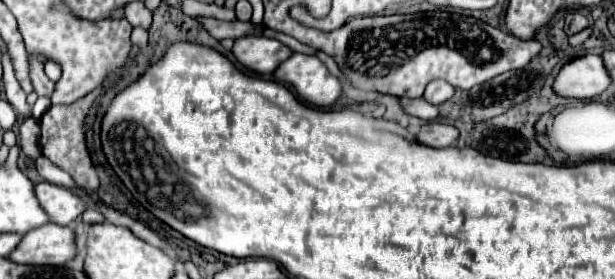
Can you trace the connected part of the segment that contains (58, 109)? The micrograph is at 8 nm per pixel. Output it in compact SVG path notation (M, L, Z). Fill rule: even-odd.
M96 88L72 104L52 104L40 118L40 126L42 126L40 144L42 144L44 156L48 156L56 166L66 170L78 182L80 188L92 188L92 190L98 190L98 174L96 174L94 162L90 158L88 146L86 146L84 122L86 122L92 102L100 96L100 90L102 88Z

